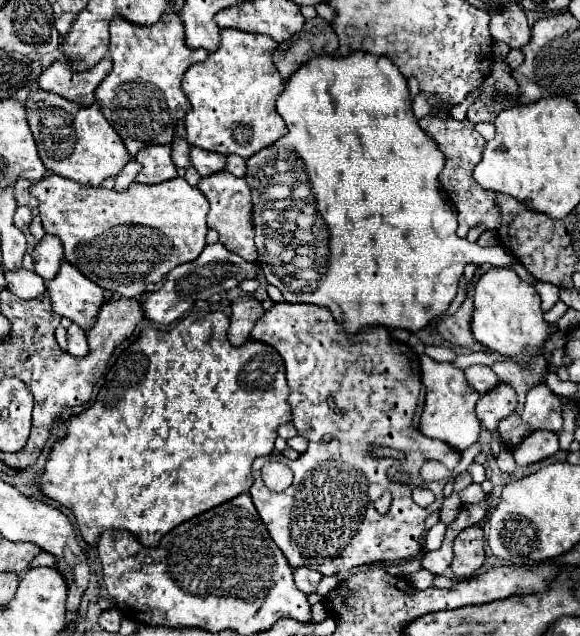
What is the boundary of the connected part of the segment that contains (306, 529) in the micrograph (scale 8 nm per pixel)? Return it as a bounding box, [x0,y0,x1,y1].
[250,302,460,576]

